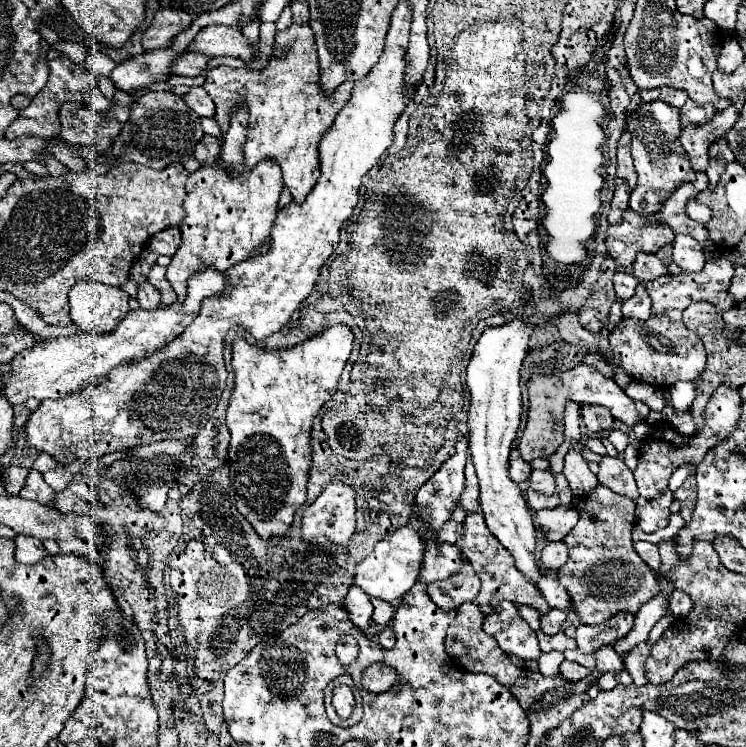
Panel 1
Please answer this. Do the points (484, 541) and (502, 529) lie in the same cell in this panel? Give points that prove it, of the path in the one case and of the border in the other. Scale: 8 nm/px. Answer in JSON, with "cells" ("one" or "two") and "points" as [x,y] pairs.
{"cells":"two","points":[[481,511],[490,532],[496,536],[502,543],[502,546],[514,557],[516,568],[521,573],[524,573],[530,582],[535,583]]}

